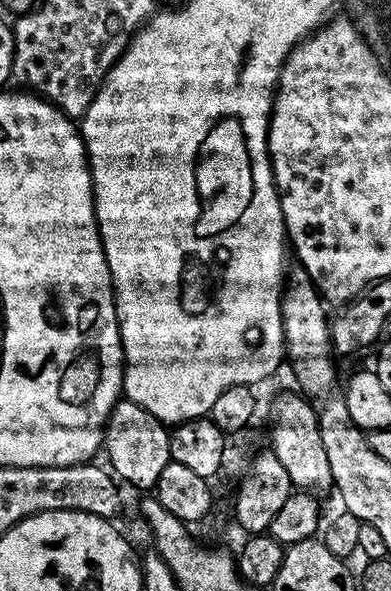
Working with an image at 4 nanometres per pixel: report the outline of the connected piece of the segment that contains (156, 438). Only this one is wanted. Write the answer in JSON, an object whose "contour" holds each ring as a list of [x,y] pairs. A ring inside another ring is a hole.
{"contour":[[[120,398],[113,406],[107,423],[103,429],[102,447],[107,448],[107,460],[110,471],[124,485],[132,484],[135,488],[154,489],[157,478],[161,478],[165,466],[173,463],[169,442],[171,432],[168,425],[163,424],[149,410],[137,406],[137,402]],[[111,463],[111,464],[110,464]],[[123,480],[124,481],[123,481]]]}

